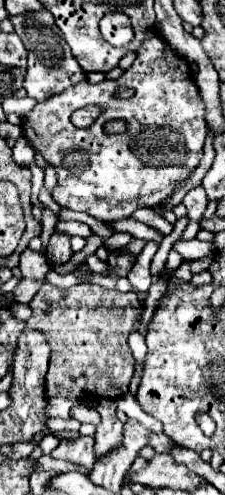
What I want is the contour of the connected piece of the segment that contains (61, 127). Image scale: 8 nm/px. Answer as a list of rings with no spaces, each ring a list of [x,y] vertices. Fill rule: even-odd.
[[[152,37],[136,49],[136,63],[124,71],[124,75],[116,81],[106,79],[98,85],[78,83],[76,87],[68,87],[60,95],[52,95],[52,99],[40,101],[22,121],[24,135],[30,143],[44,155],[46,163],[56,169],[58,185],[52,189],[52,199],[66,209],[84,211],[98,221],[114,223],[130,217],[140,207],[156,207],[164,203],[180,183],[184,183],[190,173],[198,167],[202,159],[202,147],[206,139],[206,123],[204,123],[204,103],[200,99],[198,87],[194,83],[190,65],[162,37]],[[118,87],[132,87],[136,95],[132,99],[116,99],[114,93]],[[86,105],[100,105],[102,115],[88,127],[78,129],[70,123],[70,115]],[[120,119],[128,123],[126,131],[120,135],[108,135],[104,131],[104,123]]]

